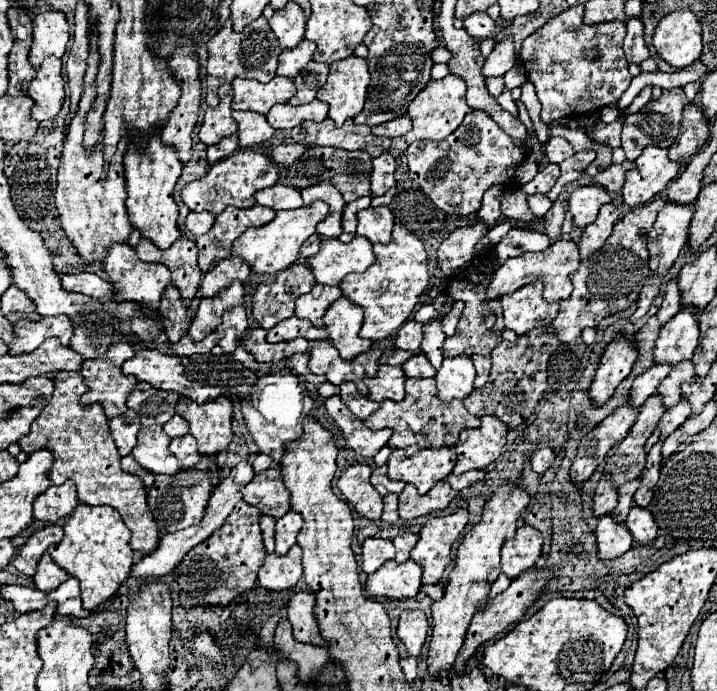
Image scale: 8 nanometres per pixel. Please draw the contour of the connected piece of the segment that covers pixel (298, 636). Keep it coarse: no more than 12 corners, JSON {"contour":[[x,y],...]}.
{"contour":[[300,591],[290,597],[288,621],[294,639],[326,645],[320,637],[314,595]]}

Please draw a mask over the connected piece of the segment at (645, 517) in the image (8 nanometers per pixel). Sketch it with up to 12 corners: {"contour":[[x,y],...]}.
{"contour":[[648,509],[628,513],[626,527],[638,545],[650,545],[658,527]]}

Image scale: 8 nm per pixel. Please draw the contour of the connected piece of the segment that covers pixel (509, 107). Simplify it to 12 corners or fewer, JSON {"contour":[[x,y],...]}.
{"contour":[[504,89],[498,97],[502,109],[518,117],[518,107],[512,103],[510,89]]}

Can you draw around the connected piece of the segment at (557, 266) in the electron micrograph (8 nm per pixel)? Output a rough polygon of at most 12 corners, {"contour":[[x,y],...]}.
{"contour":[[574,241],[522,253],[494,271],[488,301],[542,281],[546,301],[572,293]]}

